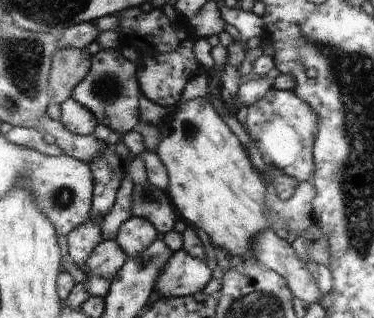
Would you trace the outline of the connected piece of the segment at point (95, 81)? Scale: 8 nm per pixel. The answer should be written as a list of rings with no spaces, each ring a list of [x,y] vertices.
[[[121,47],[101,48],[91,58],[87,76],[73,89],[71,98],[91,111],[98,124],[108,126],[112,131],[123,136],[137,128],[140,121],[140,86],[136,77],[137,69],[128,52]]]

